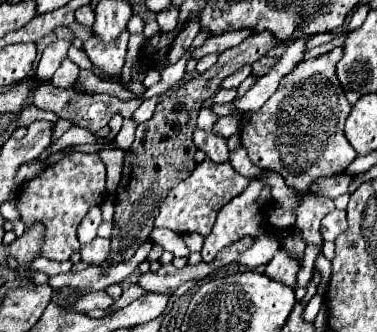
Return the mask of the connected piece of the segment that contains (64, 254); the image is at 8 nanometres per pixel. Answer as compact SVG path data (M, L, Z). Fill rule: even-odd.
M69 153L63 157L59 163L47 167L37 179L23 183L19 187L19 213L25 223L33 221L43 221L49 229L49 237L45 237L45 247L43 247L43 257L53 259L53 261L67 261L75 251L79 251L79 241L77 241L77 227L83 219L83 215L93 207L101 205L105 199L105 165L103 161L91 153Z

